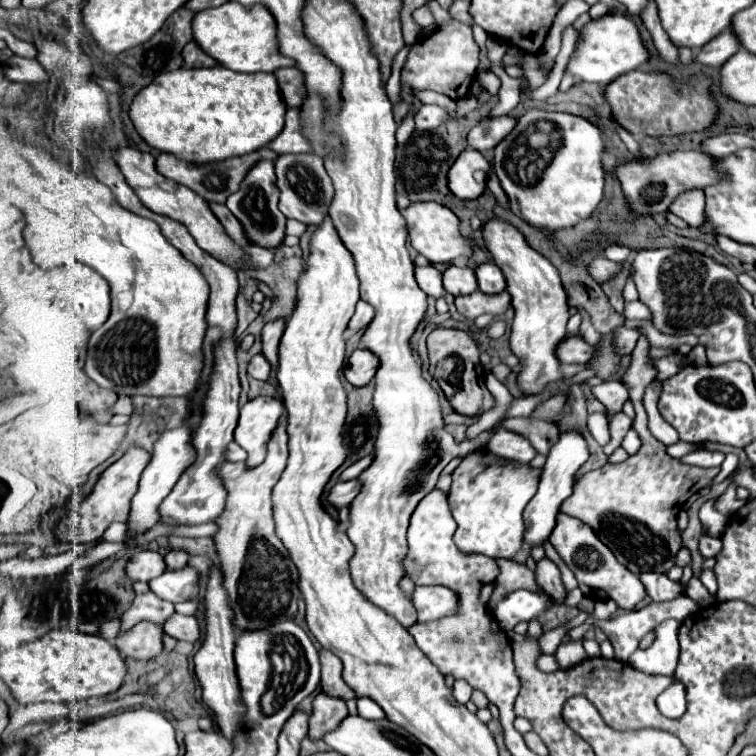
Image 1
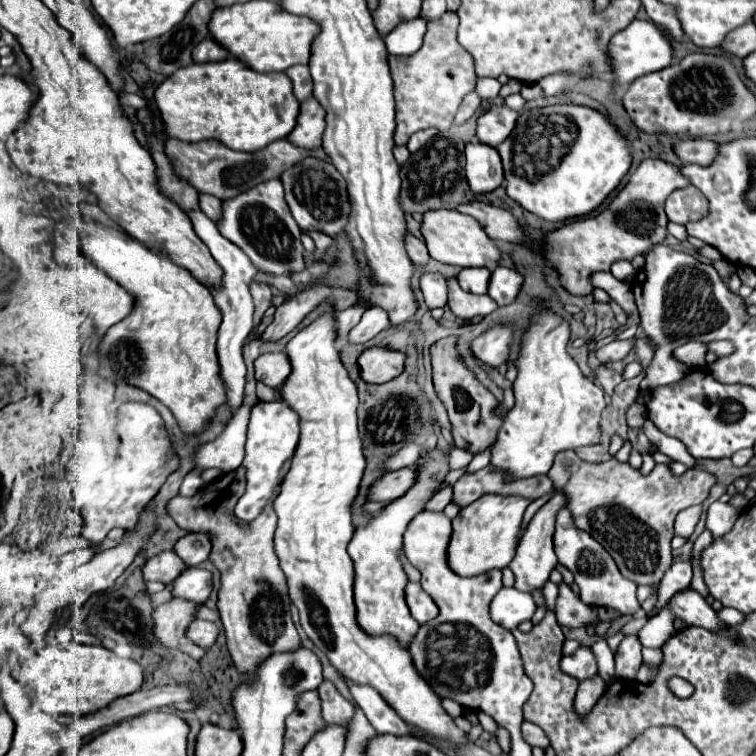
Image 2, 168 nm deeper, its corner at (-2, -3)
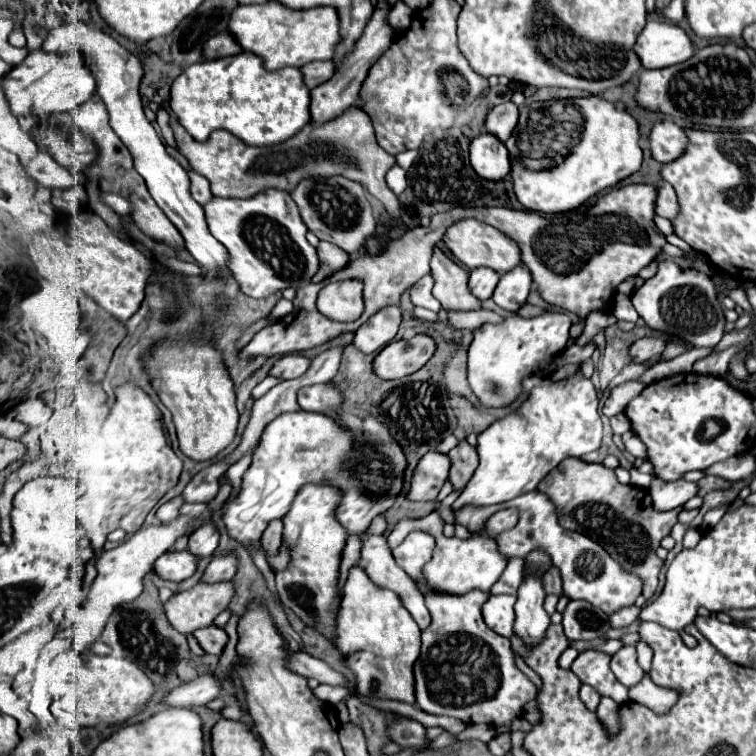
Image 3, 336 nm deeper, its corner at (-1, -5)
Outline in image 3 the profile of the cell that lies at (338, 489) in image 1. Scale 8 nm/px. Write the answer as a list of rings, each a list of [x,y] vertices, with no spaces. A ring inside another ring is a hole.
[[[428,451],[412,473],[412,483],[408,491],[410,501],[436,501],[450,469],[448,455],[438,451]]]

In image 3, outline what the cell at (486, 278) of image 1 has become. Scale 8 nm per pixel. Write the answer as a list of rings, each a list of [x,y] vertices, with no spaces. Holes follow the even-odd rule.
[[[516,267],[510,273],[504,273],[492,295],[494,303],[506,311],[516,313],[526,303],[526,297],[530,291],[530,279],[532,279],[530,271],[522,267]]]

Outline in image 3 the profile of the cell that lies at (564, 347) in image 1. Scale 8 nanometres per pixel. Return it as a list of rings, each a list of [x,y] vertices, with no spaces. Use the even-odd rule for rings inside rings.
[[[644,337],[644,339],[638,339],[636,343],[632,343],[628,355],[630,355],[630,359],[632,359],[634,363],[652,361],[652,359],[656,359],[656,357],[664,351],[664,345],[666,345],[664,339]]]

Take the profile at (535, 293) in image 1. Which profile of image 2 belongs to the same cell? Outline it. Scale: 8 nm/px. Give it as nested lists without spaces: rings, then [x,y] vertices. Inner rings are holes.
[[[541,311],[523,337],[521,353],[517,359],[519,375],[513,383],[515,407],[503,417],[503,425],[497,433],[497,441],[491,447],[491,461],[489,461],[495,469],[505,473],[505,481],[545,475],[551,469],[553,459],[559,451],[567,449],[575,451],[577,447],[601,443],[601,413],[605,409],[605,399],[603,399],[605,393],[591,379],[587,379],[577,367],[577,363],[567,355],[565,351],[567,341],[569,341],[567,321],[549,311]]]

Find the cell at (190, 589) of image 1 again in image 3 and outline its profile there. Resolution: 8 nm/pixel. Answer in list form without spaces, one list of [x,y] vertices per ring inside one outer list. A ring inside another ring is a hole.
[[[222,555],[214,557],[210,565],[206,567],[200,583],[220,583],[220,581],[230,581],[236,573],[236,557],[232,555]]]

